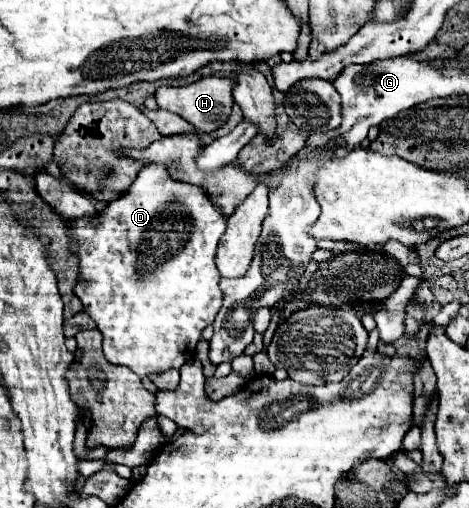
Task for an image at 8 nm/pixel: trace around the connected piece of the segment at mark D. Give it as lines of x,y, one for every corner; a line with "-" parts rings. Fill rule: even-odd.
153,163
139,171
131,189
121,199
111,201
103,213
97,213
93,225
85,225
85,221
69,221
69,225
81,237
77,241
77,255
81,259
79,283
73,291
81,299
83,311
103,333
107,361
127,365
139,377
147,377
167,369
179,369
195,357
201,331
213,323
223,303
215,253
225,233
225,215
213,205
211,195
201,185
173,179
167,165

